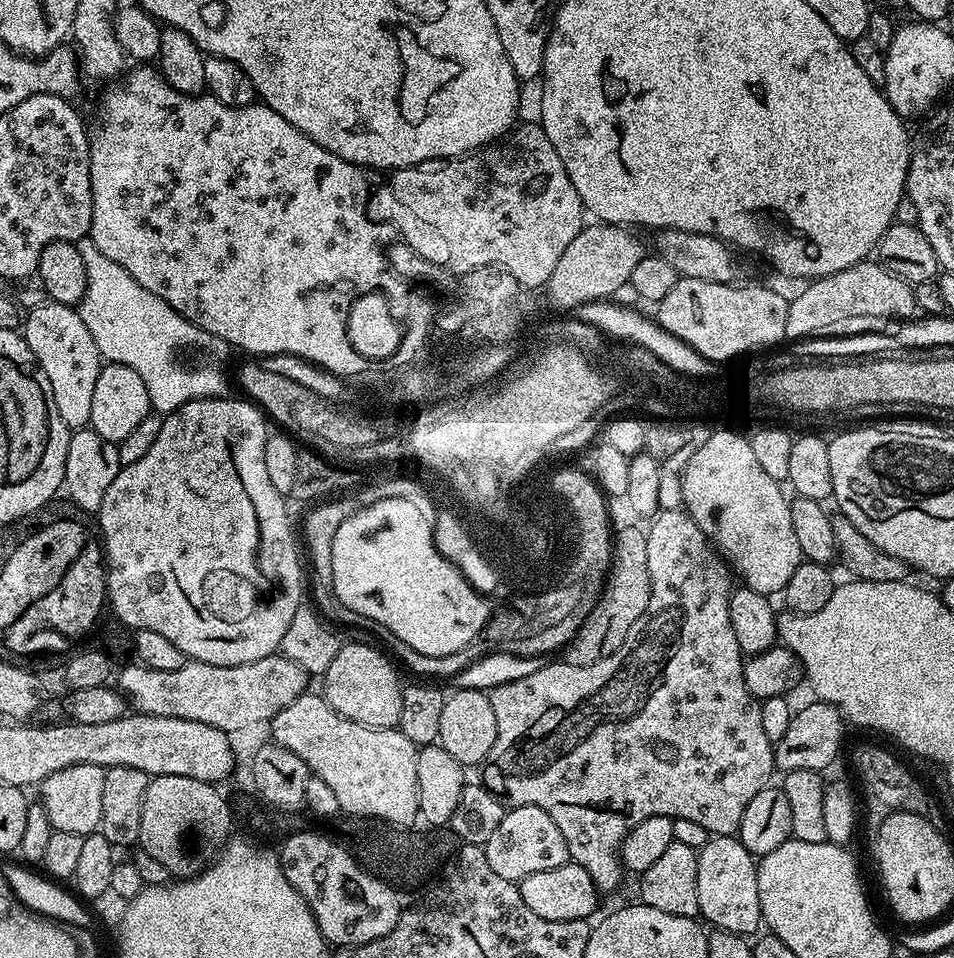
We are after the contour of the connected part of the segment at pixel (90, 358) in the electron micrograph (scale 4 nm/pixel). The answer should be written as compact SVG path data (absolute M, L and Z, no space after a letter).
M43 302L32 313L22 320L22 335L30 346L42 374L46 374L50 382L50 390L54 394L54 406L58 406L58 414L62 422L70 430L87 428L90 425L90 405L94 403L94 382L98 382L98 374L102 367L102 357L94 338L90 338L90 330L86 330L86 322L82 322L79 311L66 304Z

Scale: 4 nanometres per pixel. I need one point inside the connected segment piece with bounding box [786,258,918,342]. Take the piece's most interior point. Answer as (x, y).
(868, 288)

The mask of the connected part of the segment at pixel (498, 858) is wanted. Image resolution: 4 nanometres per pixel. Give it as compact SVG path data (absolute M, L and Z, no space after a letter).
M538 806L509 807L505 811L502 822L494 834L482 845L490 867L502 878L521 881L530 878L530 874L538 874L538 870L554 870L554 866L569 863L566 838L562 838L562 830L554 826L550 814L546 810L538 810Z

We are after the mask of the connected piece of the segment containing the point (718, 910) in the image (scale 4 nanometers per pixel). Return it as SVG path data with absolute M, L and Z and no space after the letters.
M712 836L706 846L697 851L696 857L700 916L705 921L708 919L713 929L751 937L757 931L755 928L762 924L758 902L757 857L750 855L736 836Z

